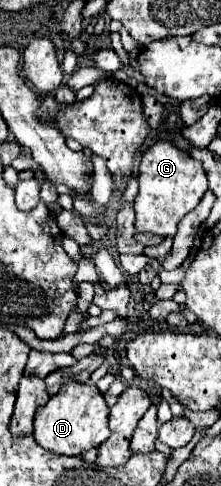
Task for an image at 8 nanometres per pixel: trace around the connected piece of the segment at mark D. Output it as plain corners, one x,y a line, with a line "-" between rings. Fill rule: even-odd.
64,383
56,395
44,407
38,407
34,415
34,439
42,449
58,455
82,455
84,451
98,447
110,437
108,429
108,405
96,385

